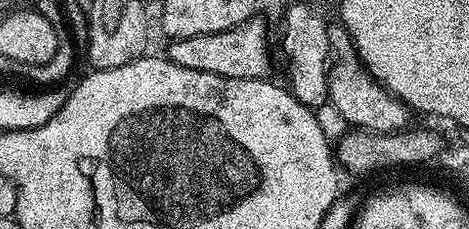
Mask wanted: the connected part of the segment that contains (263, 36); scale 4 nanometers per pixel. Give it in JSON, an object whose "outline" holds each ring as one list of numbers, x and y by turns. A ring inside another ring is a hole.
{"outline":[[261,16,247,19,230,30,211,32,207,36,174,38,168,43,167,57,179,68,211,72,228,78,269,78,269,30]]}

